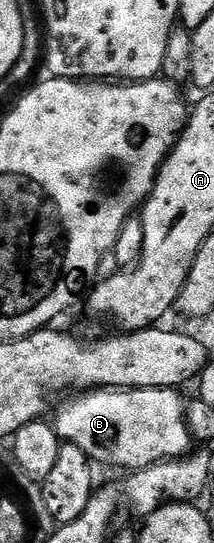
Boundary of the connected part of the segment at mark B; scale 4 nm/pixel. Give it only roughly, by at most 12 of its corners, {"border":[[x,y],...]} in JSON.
{"border":[[93,389],[55,410],[61,442],[125,471],[186,458],[176,389]]}

